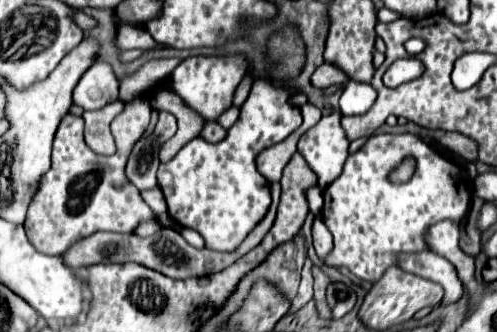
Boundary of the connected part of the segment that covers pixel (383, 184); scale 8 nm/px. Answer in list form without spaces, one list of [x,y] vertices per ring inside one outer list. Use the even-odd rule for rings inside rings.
[[[418,134],[370,136],[361,150],[357,150],[347,158],[343,174],[323,190],[323,198],[325,198],[323,220],[329,232],[333,234],[333,248],[323,258],[323,262],[333,268],[347,268],[357,278],[375,284],[387,272],[387,268],[399,262],[399,254],[415,254],[415,252],[429,250],[425,234],[433,224],[441,220],[453,220],[457,224],[465,222],[465,216],[469,214],[469,206],[471,206],[471,194],[473,194],[469,178],[467,184],[469,184],[469,198],[461,198],[459,182],[453,176],[453,162],[441,156],[431,144],[423,142]],[[407,158],[415,160],[415,174],[407,182],[401,184],[391,182],[389,178],[391,172]]]

